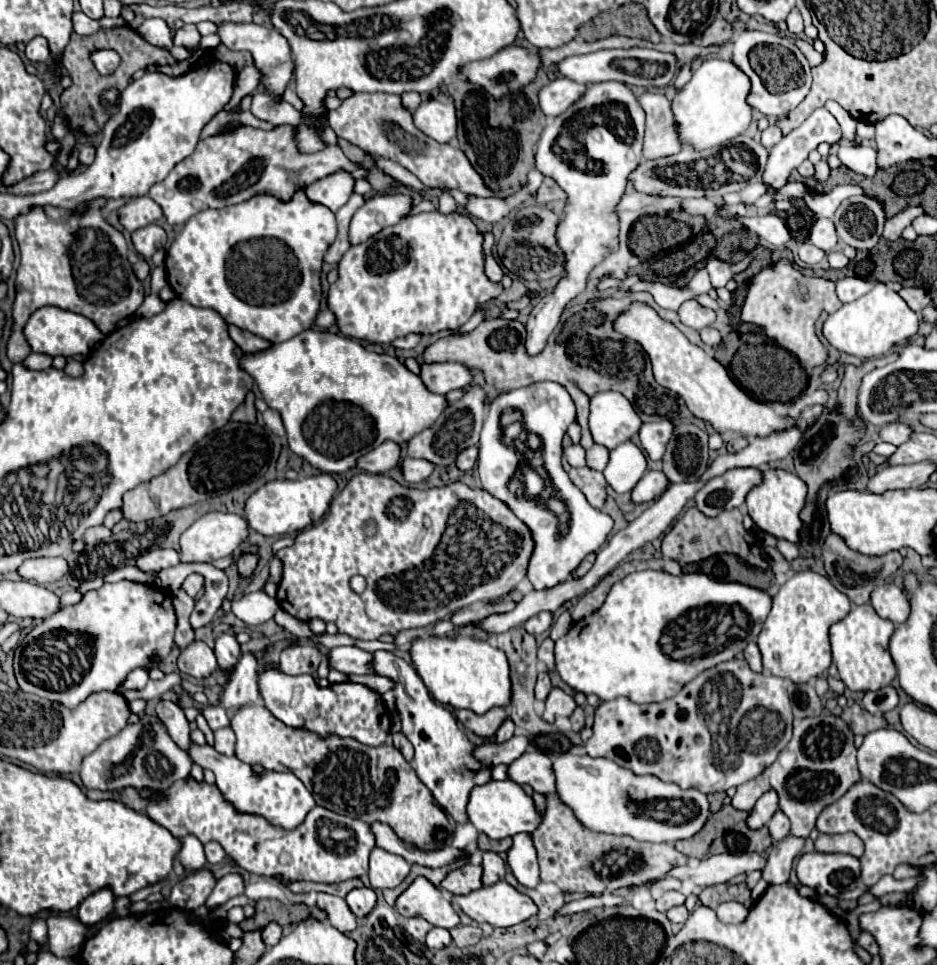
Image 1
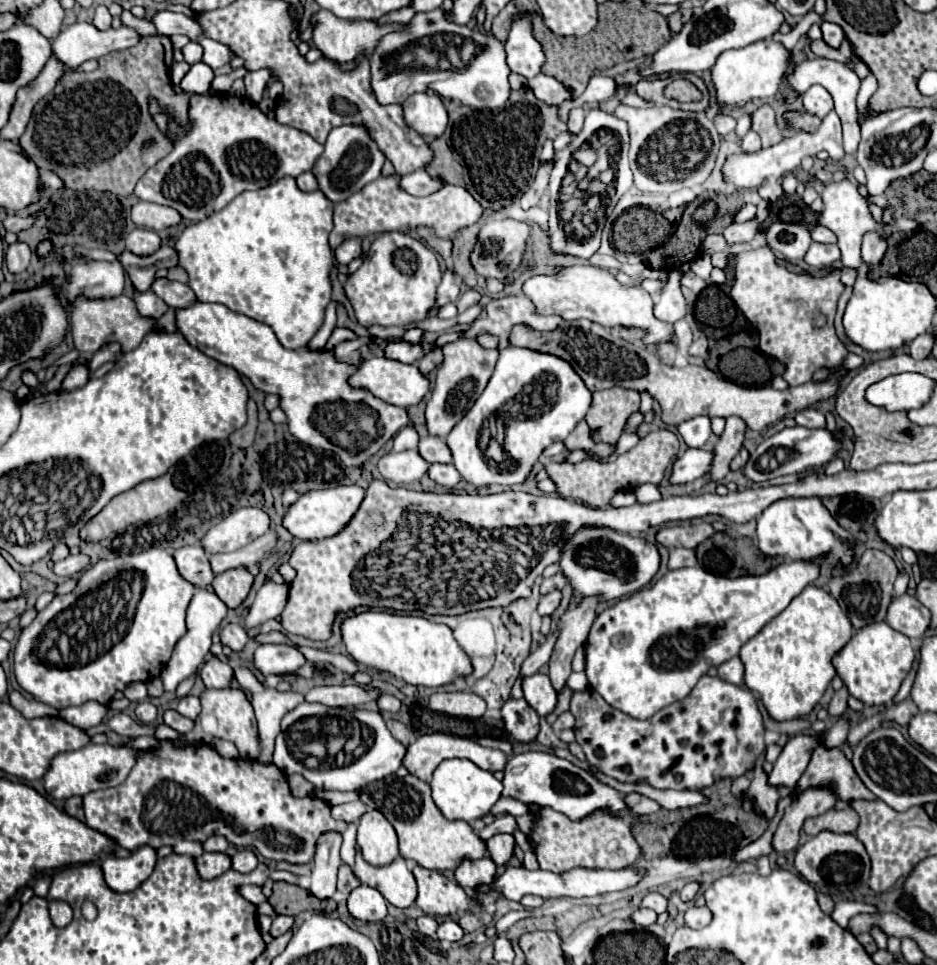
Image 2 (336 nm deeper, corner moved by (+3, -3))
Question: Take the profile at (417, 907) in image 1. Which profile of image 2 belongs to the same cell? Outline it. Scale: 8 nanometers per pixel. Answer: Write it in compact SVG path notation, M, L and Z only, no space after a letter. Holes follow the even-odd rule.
M357 852L353 872L363 884L377 888L383 898L397 908L409 908L417 900L417 882L403 858L395 858L391 864L377 868L367 864Z

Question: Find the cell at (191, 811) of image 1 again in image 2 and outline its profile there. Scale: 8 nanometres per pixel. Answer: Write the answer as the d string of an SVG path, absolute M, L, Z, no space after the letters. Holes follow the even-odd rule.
M161 740L157 748L141 750L137 764L133 766L129 778L121 786L85 794L83 808L85 808L87 826L115 838L117 844L127 850L139 850L141 846L151 846L155 850L161 846L175 846L179 838L205 842L209 836L219 834L237 848L253 848L255 852L259 852L261 856L269 860L275 860L275 862L285 860L289 864L313 862L313 850L317 846L317 838L325 834L325 830L337 830L339 834L343 834L347 828L345 822L337 822L329 814L331 806L327 802L315 796L295 798L289 790L287 776L281 770L277 770L277 766L273 764L261 764L257 760L253 762L253 760L243 760L243 758L235 758L235 760L223 758L207 744L175 748L169 740ZM167 790L195 790L195 804L193 804L193 798L189 798L189 794L177 796L177 798L187 798L185 806L177 806L175 802L169 806L167 802L161 810L165 822L161 826L155 826L153 824L155 804L157 802L163 804L163 798L173 798L173 796L167 796Z

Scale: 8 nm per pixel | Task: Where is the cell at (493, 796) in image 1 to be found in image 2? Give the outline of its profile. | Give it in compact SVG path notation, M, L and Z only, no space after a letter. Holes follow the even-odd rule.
M453 758L453 760L445 760L437 766L437 770L433 772L433 778L431 778L431 790L433 790L433 800L435 800L437 808L441 810L441 814L447 820L471 822L471 820L483 818L485 814L491 812L495 802L501 798L503 784L491 772L477 768L473 762Z

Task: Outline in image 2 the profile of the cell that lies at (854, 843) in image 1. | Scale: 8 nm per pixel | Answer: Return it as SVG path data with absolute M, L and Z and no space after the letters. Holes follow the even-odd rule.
M845 808L841 812L829 810L817 818L809 818L803 826L807 836L817 836L821 830L829 830L835 834L855 834L859 816L853 808Z

